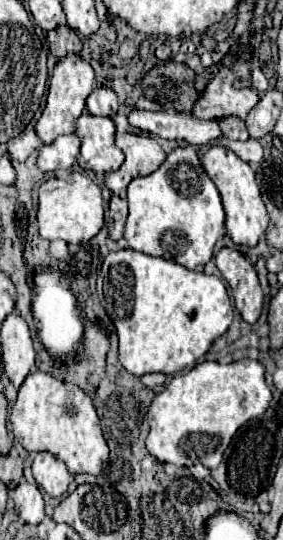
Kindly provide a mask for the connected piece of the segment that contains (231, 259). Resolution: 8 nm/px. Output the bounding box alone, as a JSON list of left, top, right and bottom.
[215,248,265,324]

